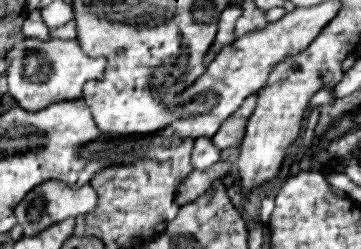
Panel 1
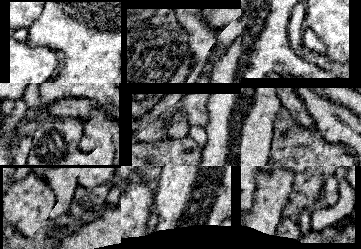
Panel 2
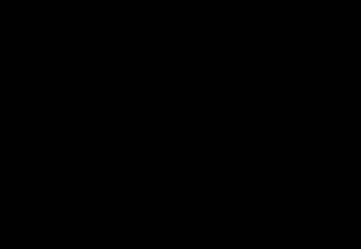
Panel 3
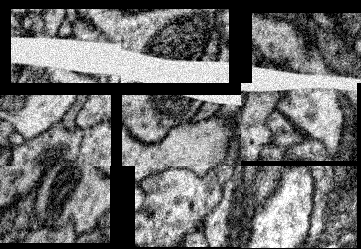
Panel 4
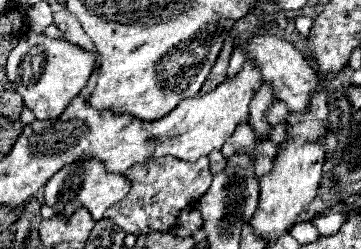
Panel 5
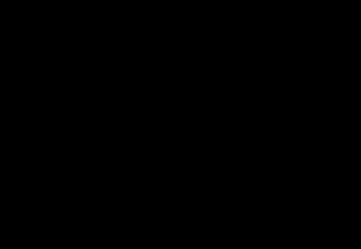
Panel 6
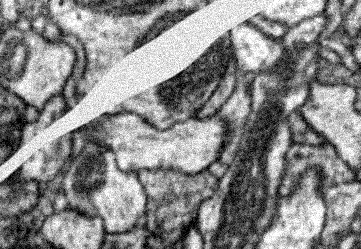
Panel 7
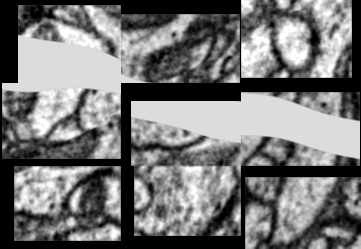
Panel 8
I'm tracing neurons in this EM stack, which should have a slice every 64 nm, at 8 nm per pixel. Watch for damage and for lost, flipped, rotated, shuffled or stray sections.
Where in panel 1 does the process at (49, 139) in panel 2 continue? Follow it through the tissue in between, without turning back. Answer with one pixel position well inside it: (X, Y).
(46, 205)

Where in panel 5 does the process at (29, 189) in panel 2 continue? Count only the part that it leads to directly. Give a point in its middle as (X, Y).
(62, 235)

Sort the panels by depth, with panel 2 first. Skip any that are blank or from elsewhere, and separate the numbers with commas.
2, 7, 4, 5, 8, 1

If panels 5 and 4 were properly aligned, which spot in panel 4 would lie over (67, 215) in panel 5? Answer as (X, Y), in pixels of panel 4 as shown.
(52, 235)

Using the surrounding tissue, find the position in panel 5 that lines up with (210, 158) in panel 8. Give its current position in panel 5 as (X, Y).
(187, 131)

